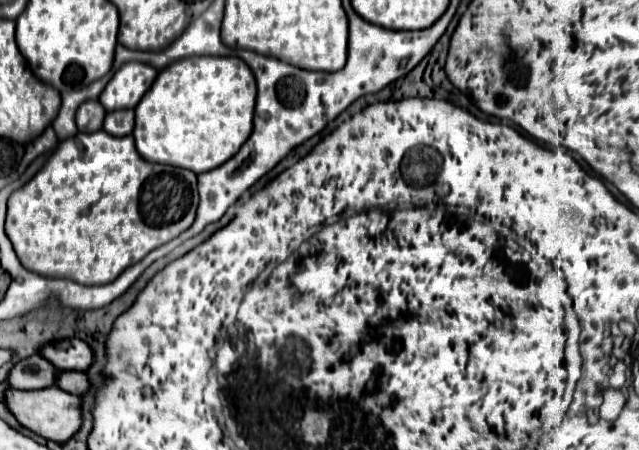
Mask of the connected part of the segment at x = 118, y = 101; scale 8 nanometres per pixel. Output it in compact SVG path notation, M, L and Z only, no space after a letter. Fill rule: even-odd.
M130 61L114 73L114 77L100 95L100 103L104 105L106 111L134 109L142 95L152 87L156 75L158 69L146 63Z

